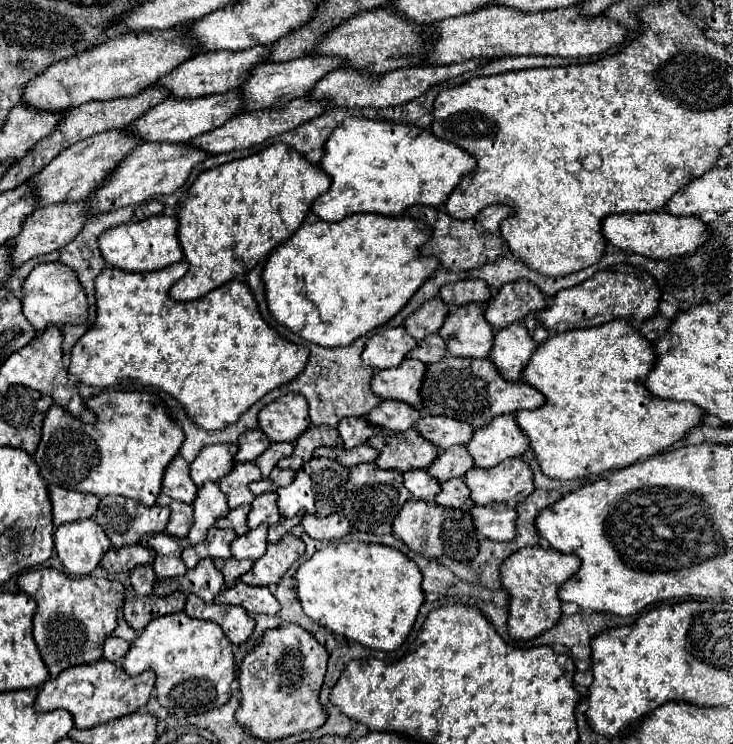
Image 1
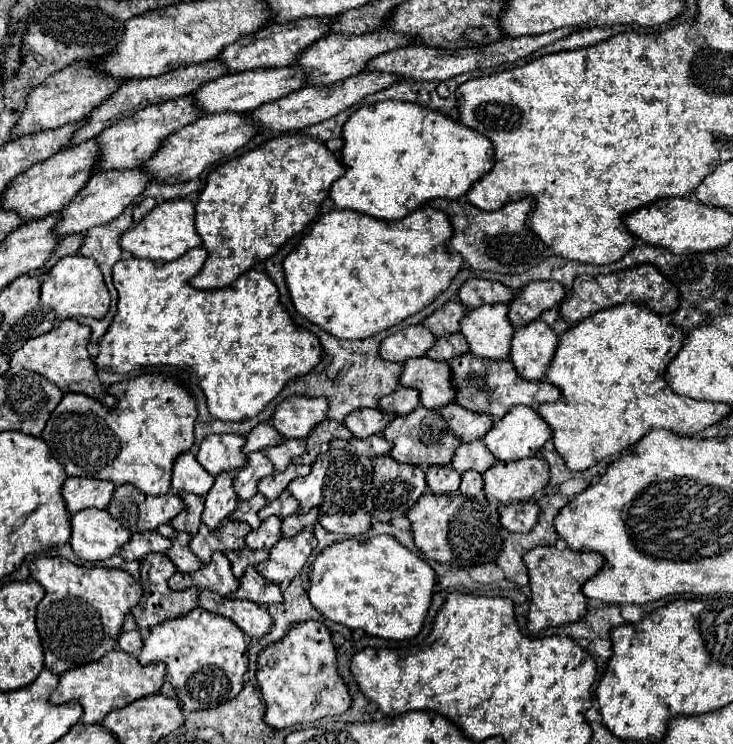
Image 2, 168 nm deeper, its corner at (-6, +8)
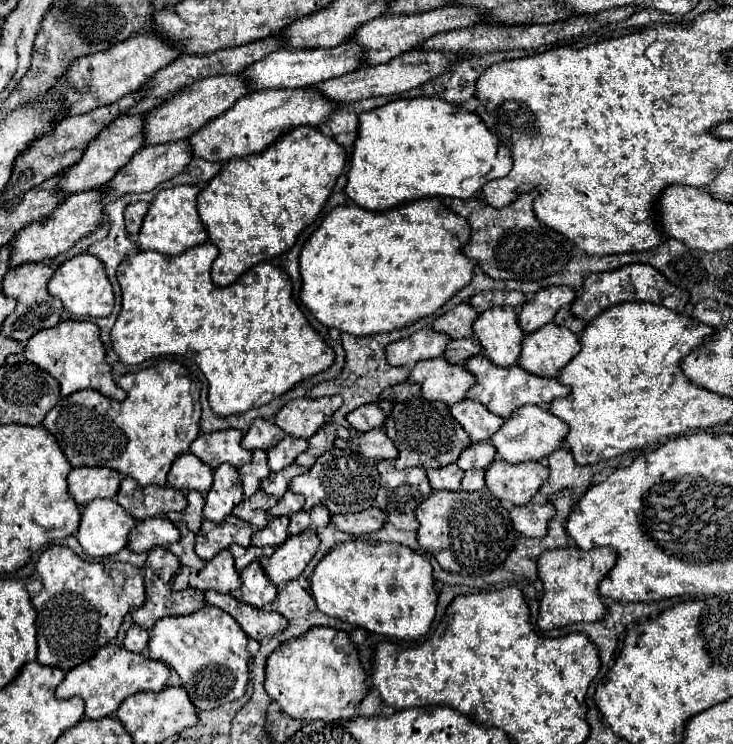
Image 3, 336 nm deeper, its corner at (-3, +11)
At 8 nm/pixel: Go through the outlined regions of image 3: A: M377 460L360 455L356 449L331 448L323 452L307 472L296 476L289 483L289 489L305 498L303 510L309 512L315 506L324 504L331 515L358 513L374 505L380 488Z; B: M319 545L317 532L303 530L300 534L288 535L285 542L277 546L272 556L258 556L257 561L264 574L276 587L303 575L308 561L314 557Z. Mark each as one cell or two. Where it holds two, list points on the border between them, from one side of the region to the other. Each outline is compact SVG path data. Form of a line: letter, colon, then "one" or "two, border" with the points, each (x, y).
A: one
B: one

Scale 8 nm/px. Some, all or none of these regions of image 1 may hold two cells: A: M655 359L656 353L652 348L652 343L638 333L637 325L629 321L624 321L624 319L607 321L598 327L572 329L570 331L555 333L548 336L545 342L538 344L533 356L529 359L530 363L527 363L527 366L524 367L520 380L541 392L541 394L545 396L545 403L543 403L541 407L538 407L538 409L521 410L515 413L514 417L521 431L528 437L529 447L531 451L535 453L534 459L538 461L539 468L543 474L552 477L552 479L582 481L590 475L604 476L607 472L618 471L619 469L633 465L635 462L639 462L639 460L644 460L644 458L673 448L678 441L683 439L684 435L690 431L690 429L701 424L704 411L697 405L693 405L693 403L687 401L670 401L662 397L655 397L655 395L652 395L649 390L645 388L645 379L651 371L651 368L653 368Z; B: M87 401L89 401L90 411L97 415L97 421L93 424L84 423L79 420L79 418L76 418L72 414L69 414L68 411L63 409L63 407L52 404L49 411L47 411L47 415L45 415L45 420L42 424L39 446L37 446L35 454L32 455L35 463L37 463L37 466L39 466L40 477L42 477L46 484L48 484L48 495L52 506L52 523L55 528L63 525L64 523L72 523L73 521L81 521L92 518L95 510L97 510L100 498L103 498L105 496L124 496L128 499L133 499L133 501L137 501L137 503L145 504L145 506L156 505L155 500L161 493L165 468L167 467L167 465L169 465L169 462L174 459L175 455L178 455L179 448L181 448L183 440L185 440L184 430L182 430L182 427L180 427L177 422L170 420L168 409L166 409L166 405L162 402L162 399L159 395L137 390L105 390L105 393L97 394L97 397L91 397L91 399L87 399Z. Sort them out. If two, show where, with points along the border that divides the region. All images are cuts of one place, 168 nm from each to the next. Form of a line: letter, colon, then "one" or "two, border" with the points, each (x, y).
A: one
B: two, border (48, 485), (57, 484), (65, 488), (76, 489), (80, 492), (91, 493), (99, 498)

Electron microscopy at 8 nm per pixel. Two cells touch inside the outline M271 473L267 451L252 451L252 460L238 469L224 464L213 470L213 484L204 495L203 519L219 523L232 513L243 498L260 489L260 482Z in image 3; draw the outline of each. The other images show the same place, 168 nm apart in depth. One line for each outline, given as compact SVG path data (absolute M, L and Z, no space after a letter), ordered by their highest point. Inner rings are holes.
M252 451L252 460L238 469L243 495L246 498L254 495L260 489L260 482L271 473L267 463L267 451Z
M224 464L213 470L213 484L204 497L203 519L215 523L225 520L245 498L237 469Z

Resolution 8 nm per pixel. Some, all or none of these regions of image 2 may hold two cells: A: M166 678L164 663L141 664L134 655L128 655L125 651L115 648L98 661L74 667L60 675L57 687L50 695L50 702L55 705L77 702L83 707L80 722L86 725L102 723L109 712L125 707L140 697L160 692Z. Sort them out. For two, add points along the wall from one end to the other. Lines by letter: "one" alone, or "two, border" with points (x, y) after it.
A: one

